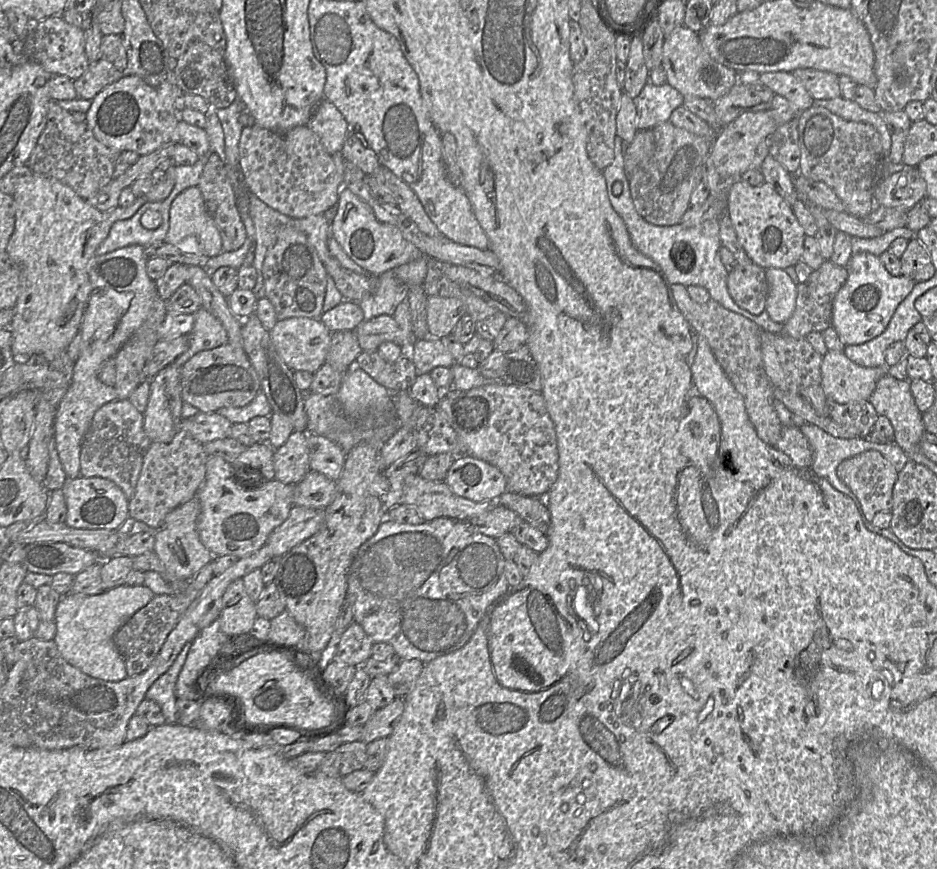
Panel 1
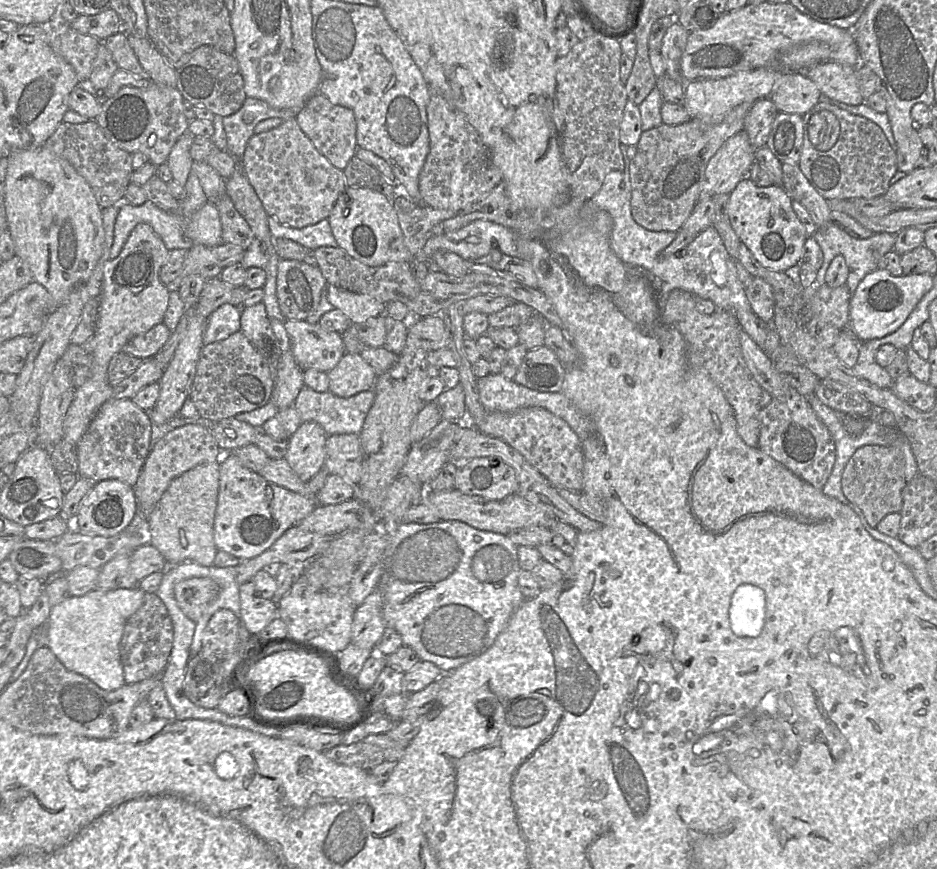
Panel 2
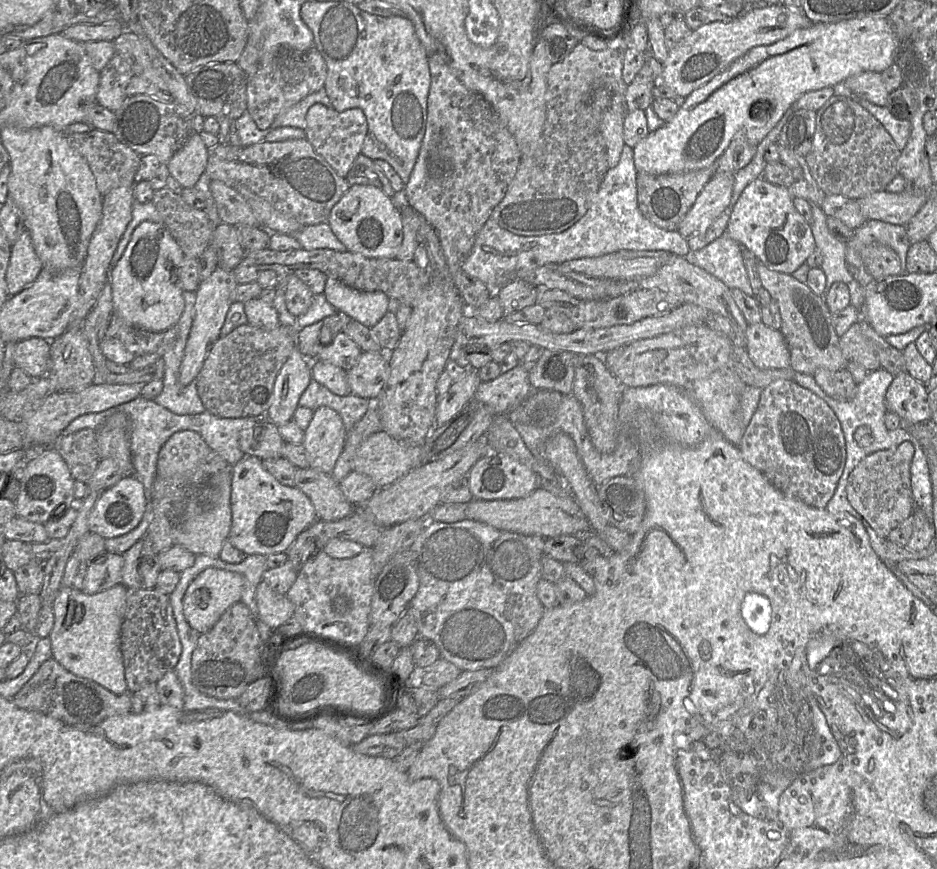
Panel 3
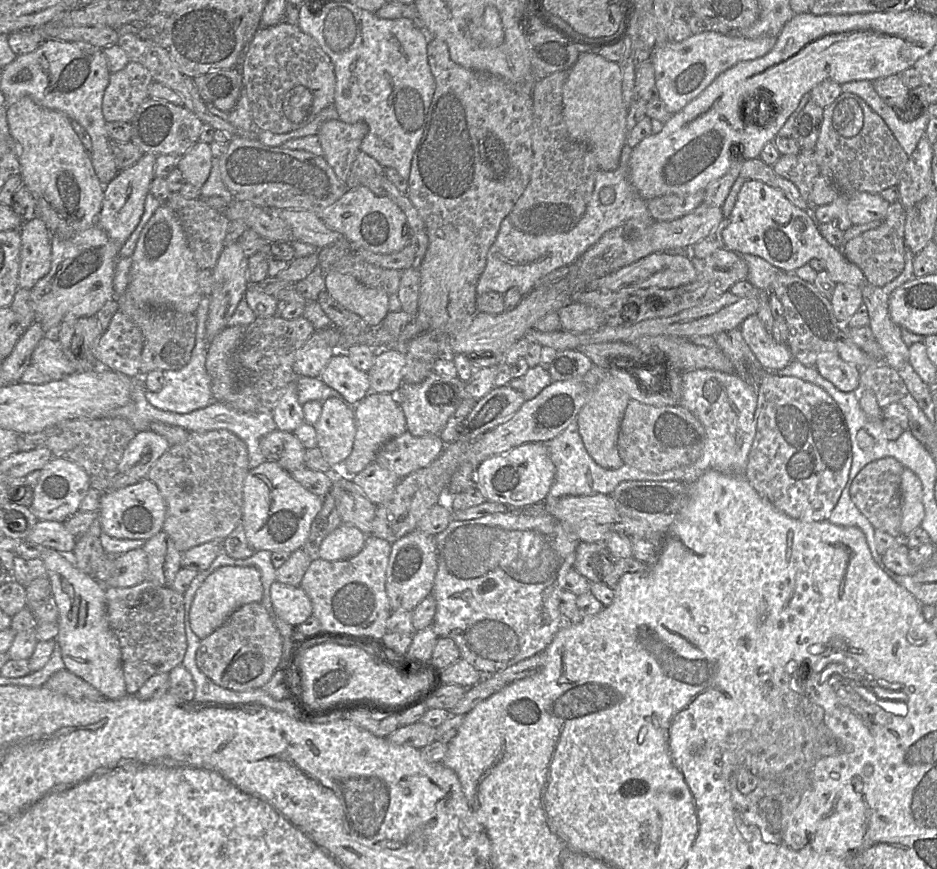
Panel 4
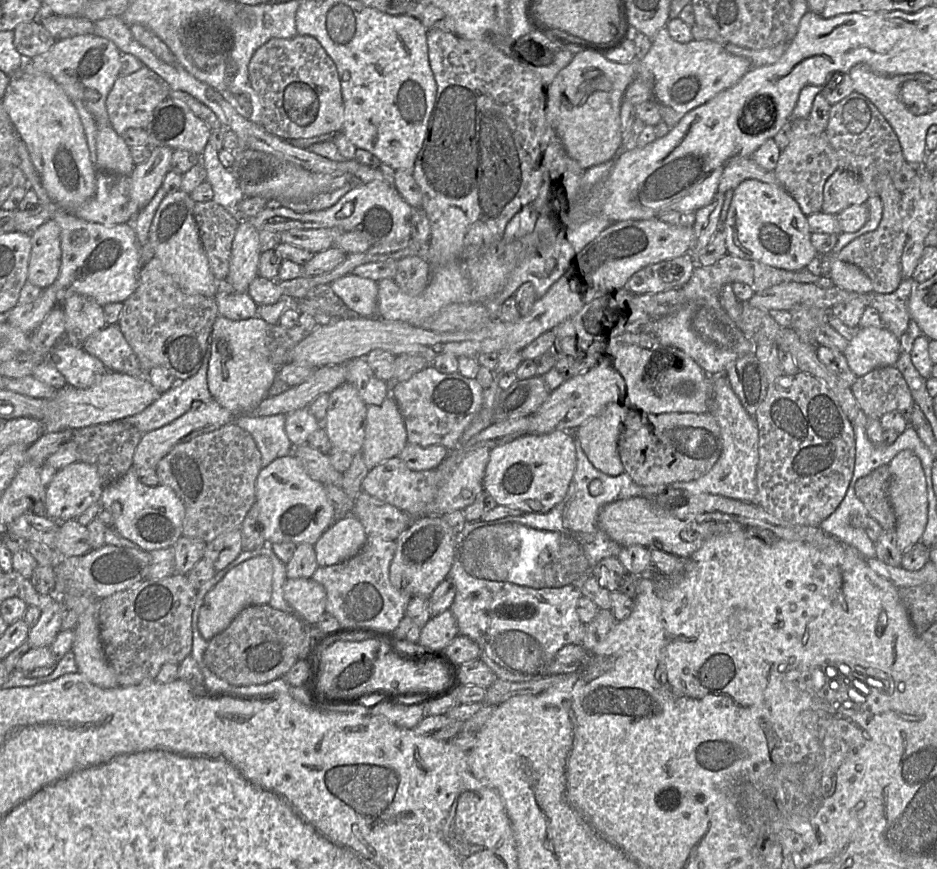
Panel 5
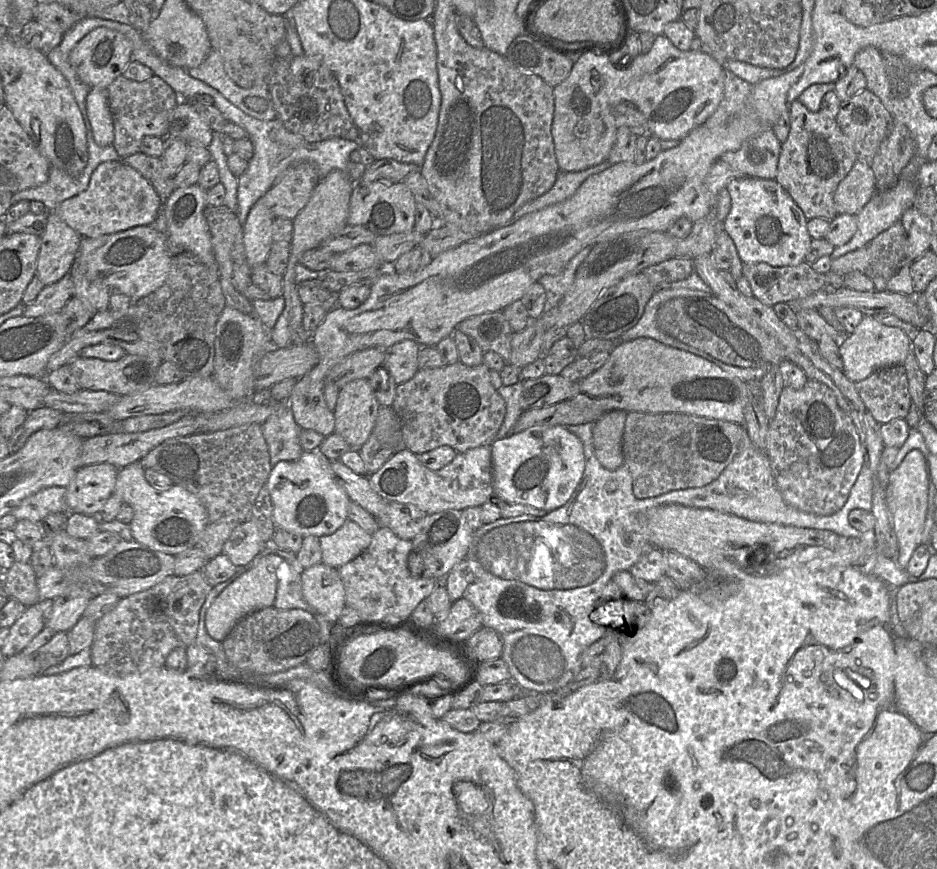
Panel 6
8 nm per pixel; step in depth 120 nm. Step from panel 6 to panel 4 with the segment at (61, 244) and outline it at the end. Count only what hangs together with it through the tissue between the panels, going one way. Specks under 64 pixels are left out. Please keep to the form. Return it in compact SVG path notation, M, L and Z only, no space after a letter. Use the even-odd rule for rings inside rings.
M38 218L25 222L18 231L21 235L18 286L30 290L51 269L52 236Z

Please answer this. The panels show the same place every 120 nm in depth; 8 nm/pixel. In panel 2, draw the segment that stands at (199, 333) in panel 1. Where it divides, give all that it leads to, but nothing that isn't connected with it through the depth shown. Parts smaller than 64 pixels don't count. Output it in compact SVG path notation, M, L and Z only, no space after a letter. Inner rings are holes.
M222 304L207 318L206 329L203 334L204 346L223 340L240 331L241 307Z

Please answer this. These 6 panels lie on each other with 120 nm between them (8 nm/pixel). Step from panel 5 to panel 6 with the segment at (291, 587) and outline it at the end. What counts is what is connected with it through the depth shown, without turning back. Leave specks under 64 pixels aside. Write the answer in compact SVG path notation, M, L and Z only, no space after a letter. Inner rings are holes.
M323 562L305 568L301 586L305 601L325 619L336 623L346 607L345 589L338 568Z

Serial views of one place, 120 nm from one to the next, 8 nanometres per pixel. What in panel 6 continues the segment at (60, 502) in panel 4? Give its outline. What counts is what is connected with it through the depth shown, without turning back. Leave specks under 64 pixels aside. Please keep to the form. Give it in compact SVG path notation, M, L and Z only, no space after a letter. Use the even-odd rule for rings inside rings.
M108 463L79 468L66 486L65 504L70 513L99 513L114 494L119 469Z

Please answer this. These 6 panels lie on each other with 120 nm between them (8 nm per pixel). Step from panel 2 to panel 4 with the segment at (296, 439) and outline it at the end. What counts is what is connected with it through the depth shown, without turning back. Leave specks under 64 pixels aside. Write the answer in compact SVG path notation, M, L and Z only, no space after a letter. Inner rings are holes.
M339 398L322 403L322 411L314 424L319 448L328 464L340 466L350 455L356 434L354 408Z

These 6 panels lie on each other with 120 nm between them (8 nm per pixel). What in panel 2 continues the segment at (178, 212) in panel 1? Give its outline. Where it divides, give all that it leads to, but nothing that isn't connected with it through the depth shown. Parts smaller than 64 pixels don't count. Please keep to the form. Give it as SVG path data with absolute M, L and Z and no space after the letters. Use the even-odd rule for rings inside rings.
M208 201L185 220L184 234L194 244L215 247L223 243L220 216L215 204Z

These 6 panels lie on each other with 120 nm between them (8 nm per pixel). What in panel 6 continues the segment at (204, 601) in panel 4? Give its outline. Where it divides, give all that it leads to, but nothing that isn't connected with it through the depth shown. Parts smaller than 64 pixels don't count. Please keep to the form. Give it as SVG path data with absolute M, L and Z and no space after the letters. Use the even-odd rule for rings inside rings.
M263 556L256 565L241 574L215 598L205 617L206 630L213 639L223 641L244 616L274 605L278 581L276 567L281 562L282 558L279 556Z

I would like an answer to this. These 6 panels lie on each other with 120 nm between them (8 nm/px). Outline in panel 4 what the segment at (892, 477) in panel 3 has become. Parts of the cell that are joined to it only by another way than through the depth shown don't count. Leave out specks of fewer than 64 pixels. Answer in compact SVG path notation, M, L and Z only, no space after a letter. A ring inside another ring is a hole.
M893 457L870 462L854 478L850 497L875 529L882 530L898 540L901 535L901 476L904 466Z

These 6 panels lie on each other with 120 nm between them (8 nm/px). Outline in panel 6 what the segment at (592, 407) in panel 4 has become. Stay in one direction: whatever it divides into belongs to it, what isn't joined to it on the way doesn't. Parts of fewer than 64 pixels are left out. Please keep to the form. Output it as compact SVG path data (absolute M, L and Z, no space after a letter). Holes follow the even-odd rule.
M619 409L603 413L593 422L594 454L607 470L616 470L623 464L622 436L627 412Z

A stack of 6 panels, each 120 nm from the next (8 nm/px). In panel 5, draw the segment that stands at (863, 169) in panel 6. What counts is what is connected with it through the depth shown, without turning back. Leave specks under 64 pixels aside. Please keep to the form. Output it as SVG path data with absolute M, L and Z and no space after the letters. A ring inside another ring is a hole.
M837 169L824 185L822 211L837 215L851 205L866 203L869 197L869 192L857 175Z

